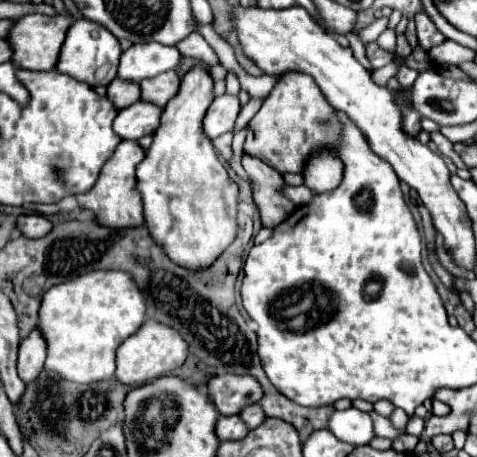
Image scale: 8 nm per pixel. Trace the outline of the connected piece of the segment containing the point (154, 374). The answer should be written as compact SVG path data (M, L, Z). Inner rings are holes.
M145 320L145 324L129 336L117 348L117 372L115 376L129 386L141 386L157 380L159 376L167 376L171 370L179 368L187 358L187 342L175 328L167 328L167 324L159 324L157 320Z

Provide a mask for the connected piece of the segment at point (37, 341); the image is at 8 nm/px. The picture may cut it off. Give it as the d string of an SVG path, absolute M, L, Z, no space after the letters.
M39 328L31 330L29 336L19 346L19 360L17 360L17 372L23 382L31 382L39 376L43 370L47 356L47 346L43 336L39 336Z

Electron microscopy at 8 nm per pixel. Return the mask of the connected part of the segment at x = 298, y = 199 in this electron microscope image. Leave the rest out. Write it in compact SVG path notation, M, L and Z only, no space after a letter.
M285 185L283 187L283 194L285 194L285 196L293 201L297 206L305 206L309 204L313 198L312 191L305 185L297 187Z

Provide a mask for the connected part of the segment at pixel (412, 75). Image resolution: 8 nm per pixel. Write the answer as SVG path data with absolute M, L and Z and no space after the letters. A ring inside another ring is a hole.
M401 65L397 73L397 78L401 87L411 87L414 81L416 80L418 74L419 73L417 71L407 68L407 66L405 65Z

